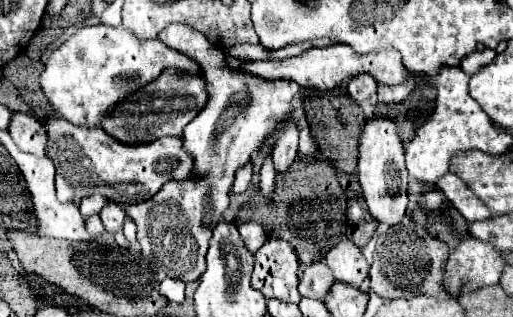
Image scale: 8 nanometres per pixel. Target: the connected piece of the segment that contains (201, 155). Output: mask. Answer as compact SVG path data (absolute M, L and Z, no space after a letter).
M186 24L166 26L158 38L166 46L186 52L186 56L194 56L194 60L202 64L208 100L182 134L182 148L190 154L194 172L192 178L182 182L166 182L150 200L122 204L122 208L136 224L142 254L158 260L166 276L182 282L194 282L206 270L210 236L228 208L238 168L252 162L252 156L268 146L270 134L292 116L292 100L302 88L294 80L266 80L250 72L234 72L222 60L222 50Z

